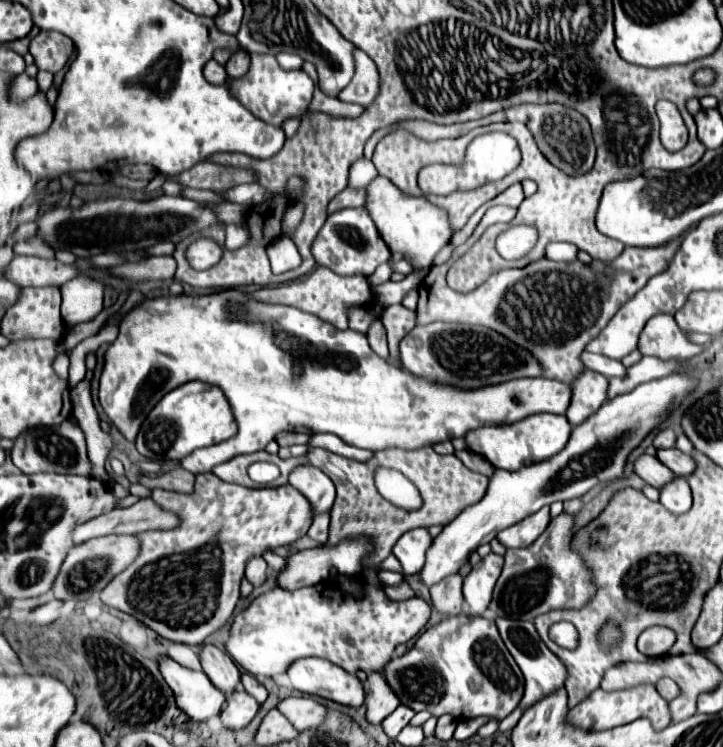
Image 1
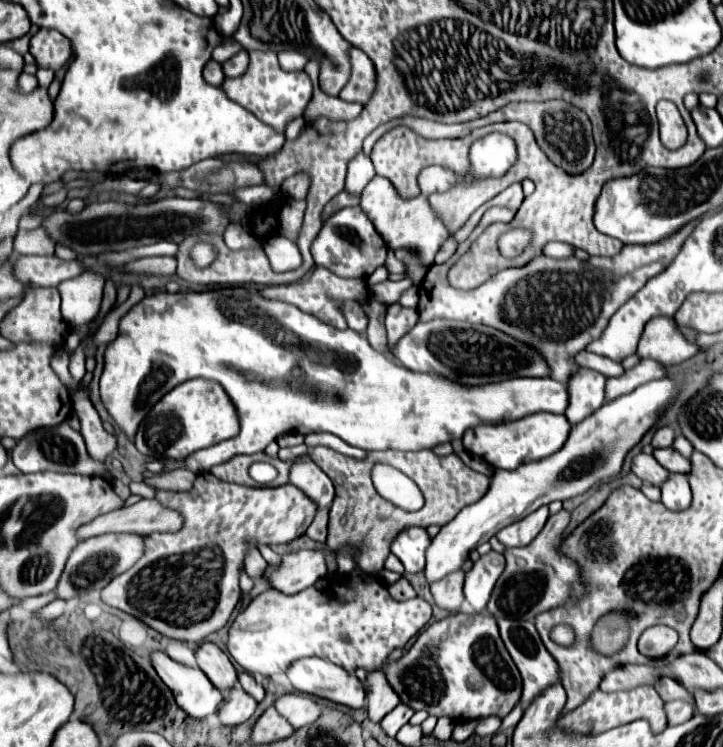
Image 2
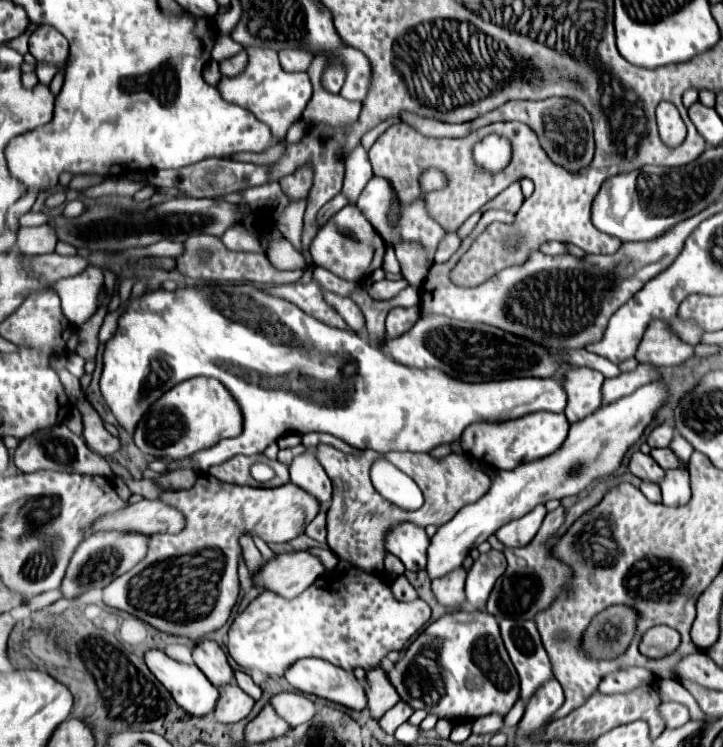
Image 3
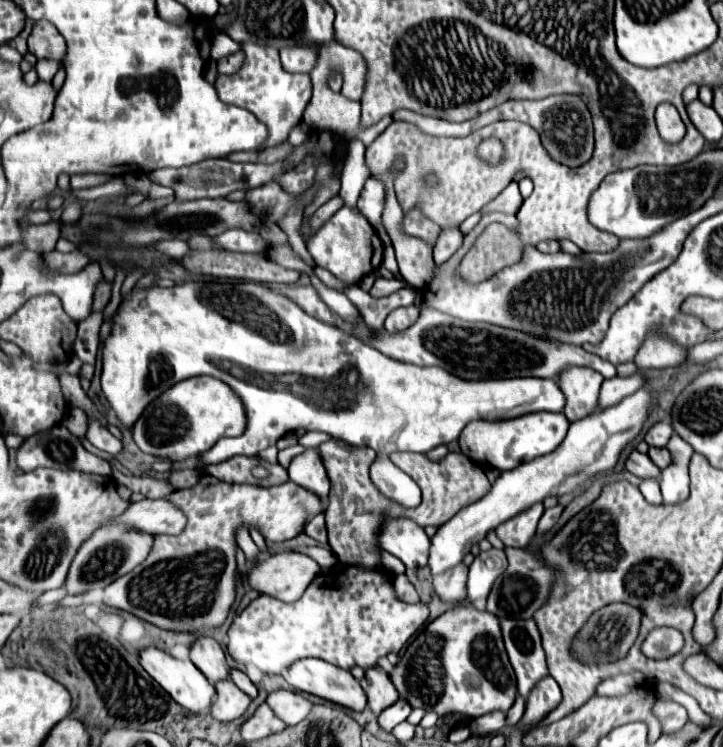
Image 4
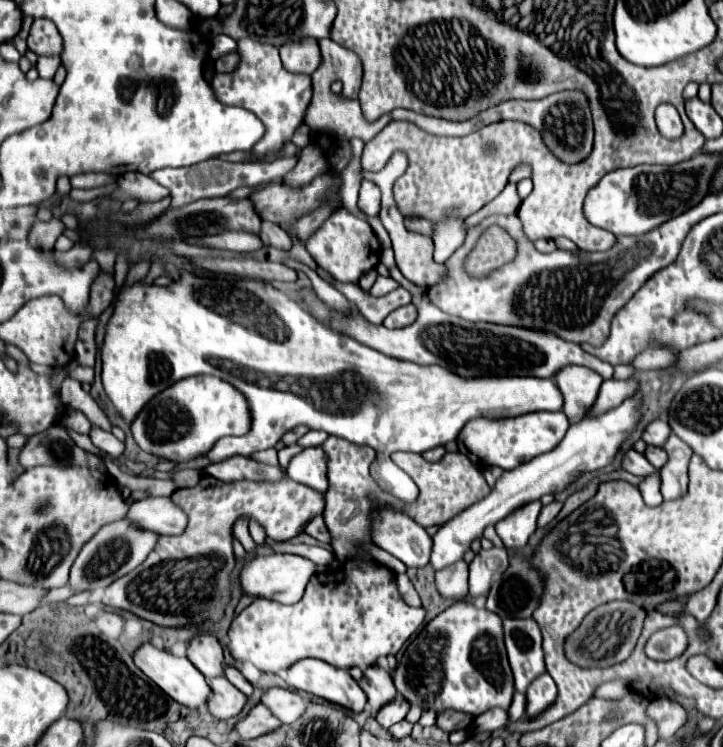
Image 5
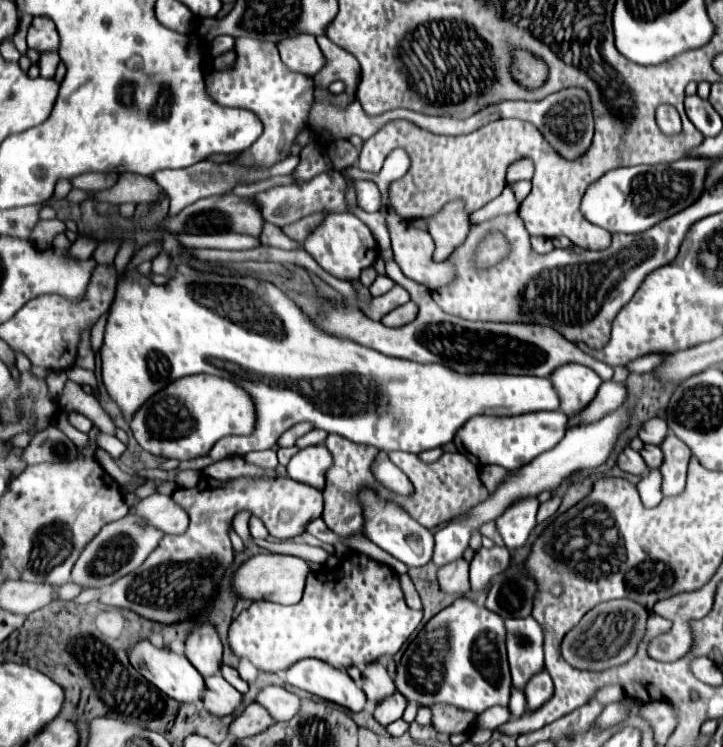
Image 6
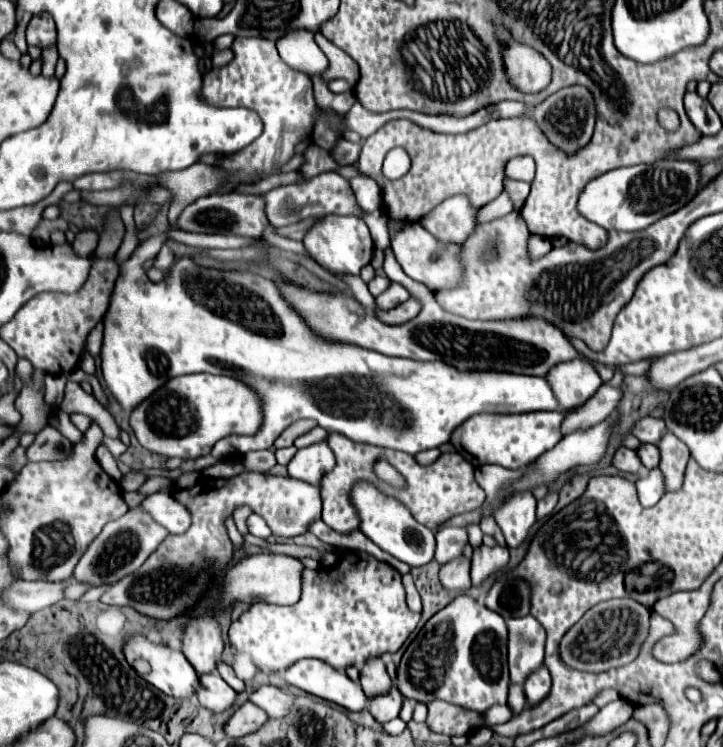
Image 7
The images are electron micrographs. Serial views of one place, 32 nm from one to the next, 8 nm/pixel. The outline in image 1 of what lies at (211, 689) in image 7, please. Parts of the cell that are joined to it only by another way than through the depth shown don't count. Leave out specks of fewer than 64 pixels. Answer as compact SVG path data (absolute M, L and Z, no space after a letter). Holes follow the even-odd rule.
M236 688L236 692L226 696L226 706L220 712L220 720L226 728L244 728L256 716L258 706L260 704L252 696L248 696L244 688Z

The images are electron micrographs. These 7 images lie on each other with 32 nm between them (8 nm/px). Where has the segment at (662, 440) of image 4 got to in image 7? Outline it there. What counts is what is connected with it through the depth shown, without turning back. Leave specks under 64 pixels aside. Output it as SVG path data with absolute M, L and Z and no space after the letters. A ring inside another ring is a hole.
M652 416L640 418L640 420L634 424L634 428L632 428L632 434L634 434L640 442L648 442L648 444L658 444L658 440L662 438L664 432L666 432L664 420L652 418Z

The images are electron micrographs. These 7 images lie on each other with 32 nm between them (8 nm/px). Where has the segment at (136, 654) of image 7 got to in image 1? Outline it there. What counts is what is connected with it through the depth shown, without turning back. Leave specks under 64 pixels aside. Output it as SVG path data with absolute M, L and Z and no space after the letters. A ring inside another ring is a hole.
M158 656L158 668L176 696L176 704L192 720L204 722L218 716L226 698L202 670L190 670L180 666L168 656Z

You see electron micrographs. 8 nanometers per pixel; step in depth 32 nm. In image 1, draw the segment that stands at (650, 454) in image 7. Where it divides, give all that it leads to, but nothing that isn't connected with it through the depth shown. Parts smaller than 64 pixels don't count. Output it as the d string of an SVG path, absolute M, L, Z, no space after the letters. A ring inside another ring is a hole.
M668 448L668 450L658 450L656 452L656 458L666 466L670 468L672 472L676 472L678 476L690 476L694 472L694 460L692 456L688 454L682 454L680 450L676 448Z

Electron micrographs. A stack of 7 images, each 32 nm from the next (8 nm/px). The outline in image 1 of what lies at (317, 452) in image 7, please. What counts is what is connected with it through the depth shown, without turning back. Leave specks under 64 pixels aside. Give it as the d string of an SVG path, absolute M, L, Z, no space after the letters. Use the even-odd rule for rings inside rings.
M296 466L290 474L290 484L300 490L312 504L314 514L318 512L326 512L332 508L336 490L332 480L320 472L320 468L316 466Z

